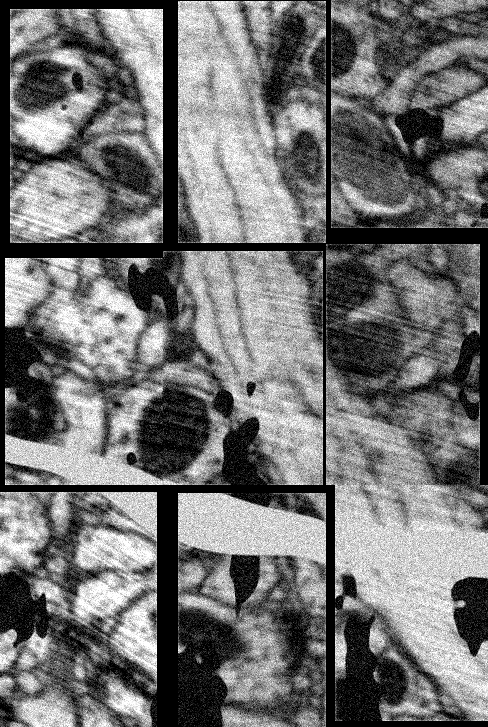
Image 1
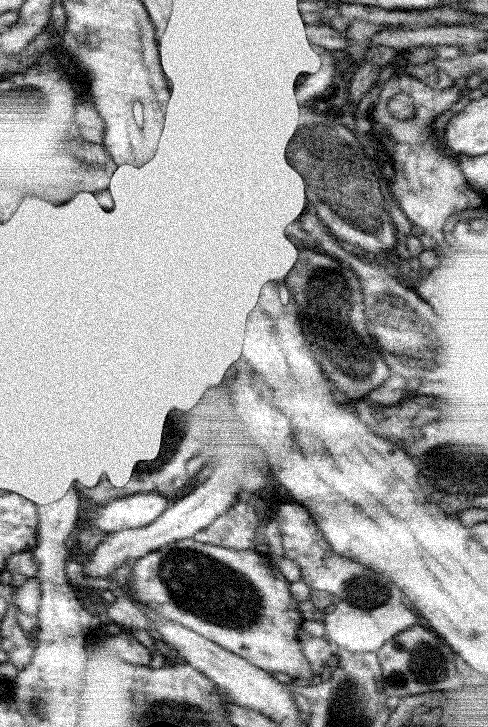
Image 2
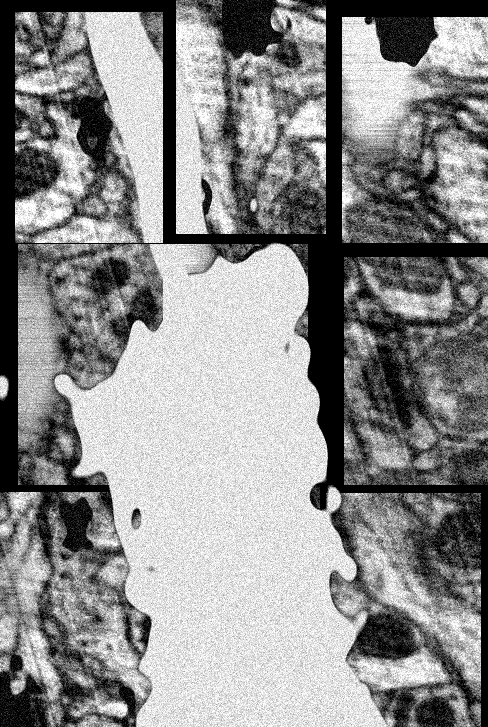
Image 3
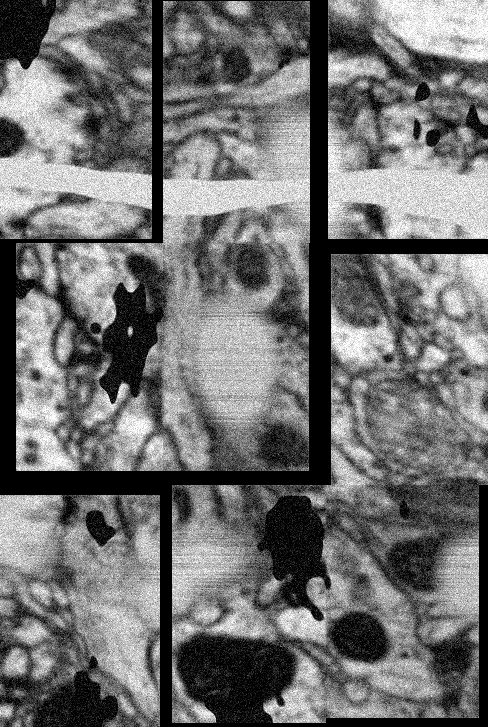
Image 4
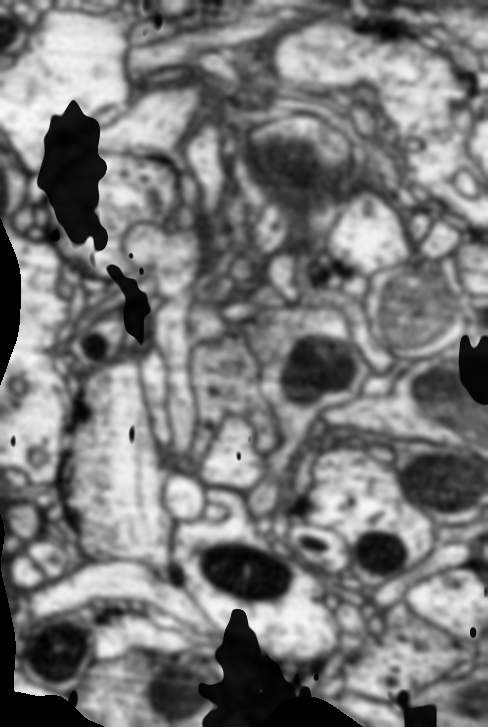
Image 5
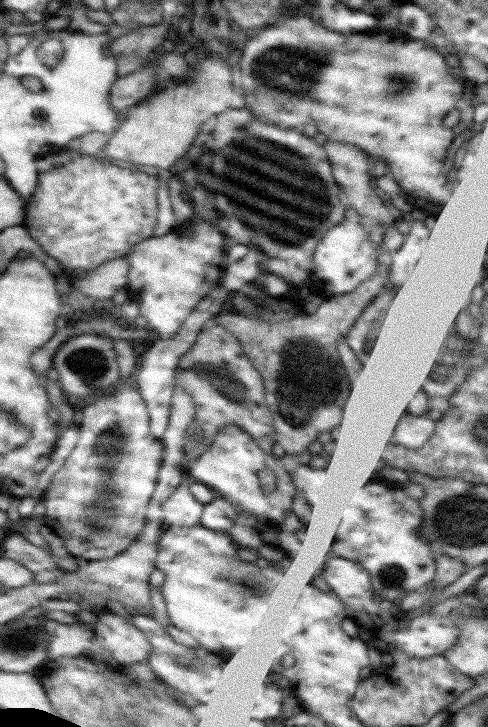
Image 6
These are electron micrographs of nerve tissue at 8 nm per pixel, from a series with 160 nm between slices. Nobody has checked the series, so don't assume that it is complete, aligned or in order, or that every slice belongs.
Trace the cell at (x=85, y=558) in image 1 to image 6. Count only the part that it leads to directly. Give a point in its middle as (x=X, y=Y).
(x=179, y=509)

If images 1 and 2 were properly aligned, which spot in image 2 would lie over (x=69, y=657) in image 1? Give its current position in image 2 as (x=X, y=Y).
(x=68, y=629)

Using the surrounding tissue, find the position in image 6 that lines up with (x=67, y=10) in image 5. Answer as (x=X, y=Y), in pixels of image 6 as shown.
(x=56, y=32)

